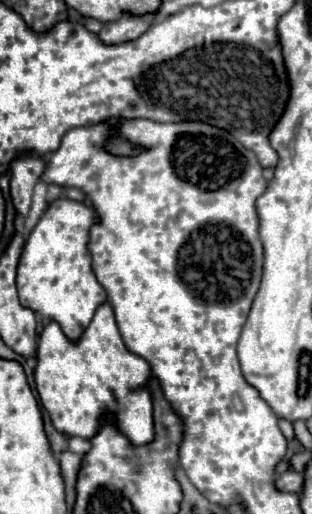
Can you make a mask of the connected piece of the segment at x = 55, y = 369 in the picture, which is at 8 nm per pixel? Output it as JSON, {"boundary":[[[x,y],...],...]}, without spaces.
{"boundary":[[[108,302],[98,306],[90,326],[76,342],[70,340],[54,320],[48,322],[40,334],[36,358],[36,390],[58,432],[88,440],[98,432],[98,422],[104,414],[116,414],[122,432],[132,444],[138,446],[152,440],[152,398],[146,390],[150,366],[142,356],[124,346],[114,320],[114,310]]]}

